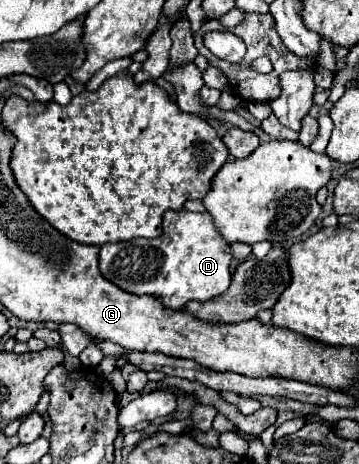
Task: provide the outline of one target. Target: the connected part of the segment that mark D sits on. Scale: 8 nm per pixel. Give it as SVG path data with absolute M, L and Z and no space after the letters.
M167 211L161 237L105 243L99 253L99 269L105 279L133 295L157 297L169 309L181 309L191 299L207 301L227 291L231 261L231 249L219 239L211 215L189 211Z

